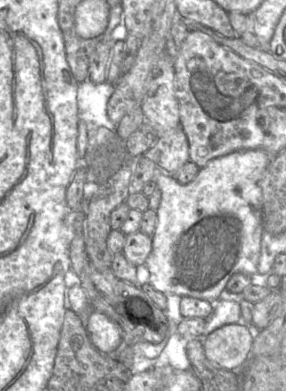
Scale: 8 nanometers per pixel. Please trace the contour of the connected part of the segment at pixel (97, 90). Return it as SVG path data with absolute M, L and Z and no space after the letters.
M89 79L81 82L78 87L77 102L79 120L85 121L90 129L106 127L115 129L107 113L107 106L115 85L107 83L94 83Z

